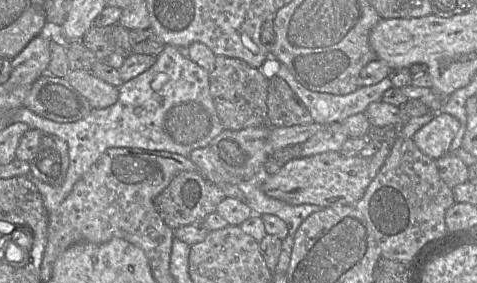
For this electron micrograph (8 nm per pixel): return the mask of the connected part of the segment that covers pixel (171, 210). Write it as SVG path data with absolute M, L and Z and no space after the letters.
M199 171L178 173L170 184L154 199L154 207L163 222L175 230L204 219L216 212L217 206L226 198L223 191L206 180Z

